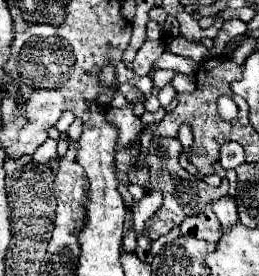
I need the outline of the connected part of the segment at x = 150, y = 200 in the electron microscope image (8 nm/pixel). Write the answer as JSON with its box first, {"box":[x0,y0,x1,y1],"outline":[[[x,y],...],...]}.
{"box":[132,192,163,236],"outline":[[[161,192],[145,194],[139,201],[132,204],[133,228],[139,236],[145,230],[145,224],[150,217],[161,207],[163,195]]]}

